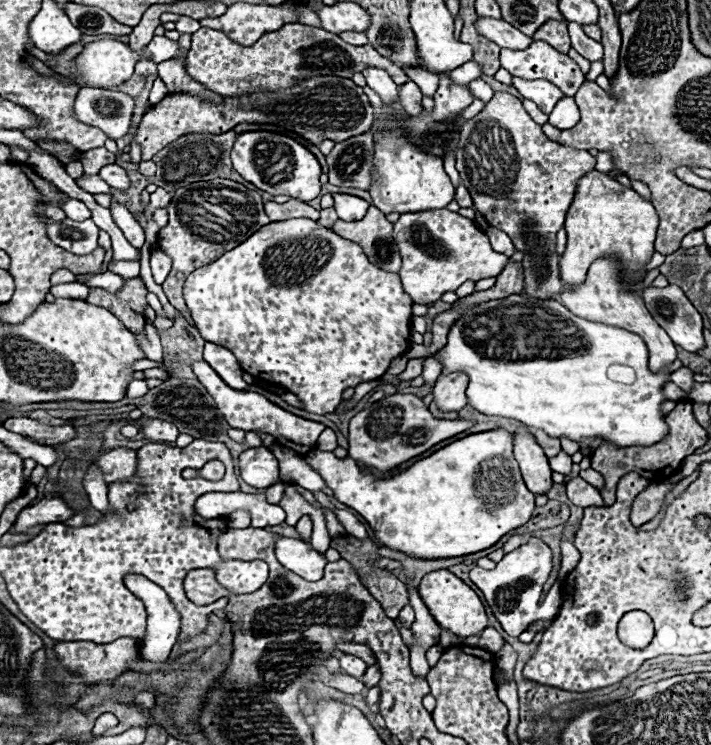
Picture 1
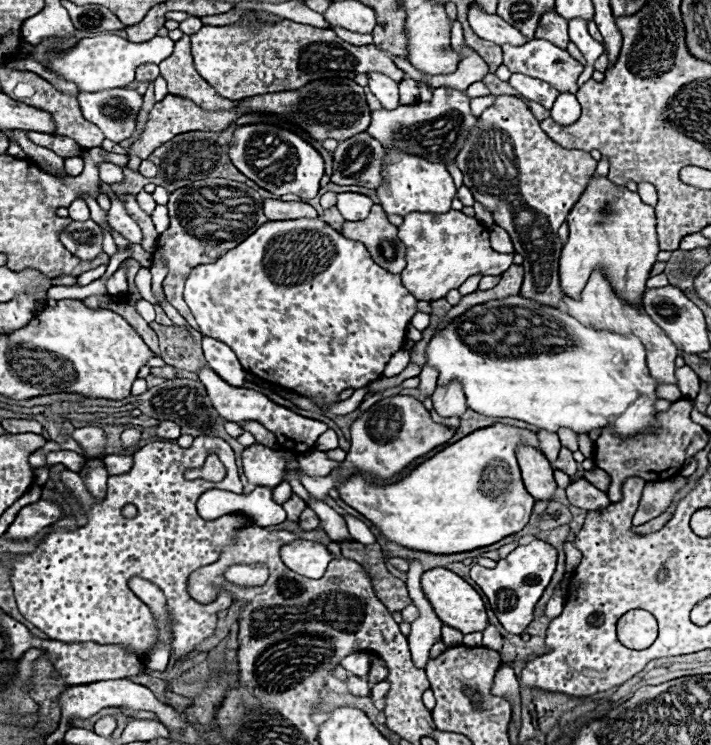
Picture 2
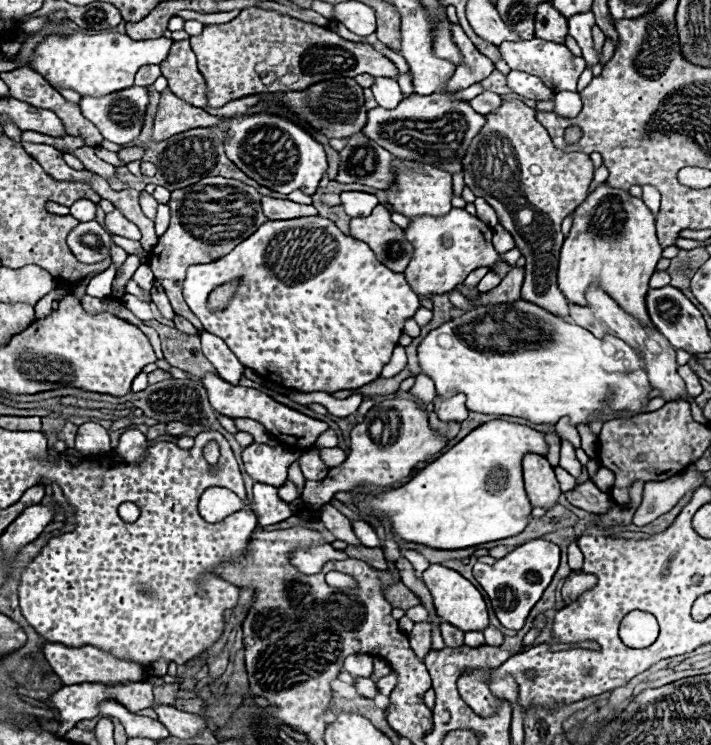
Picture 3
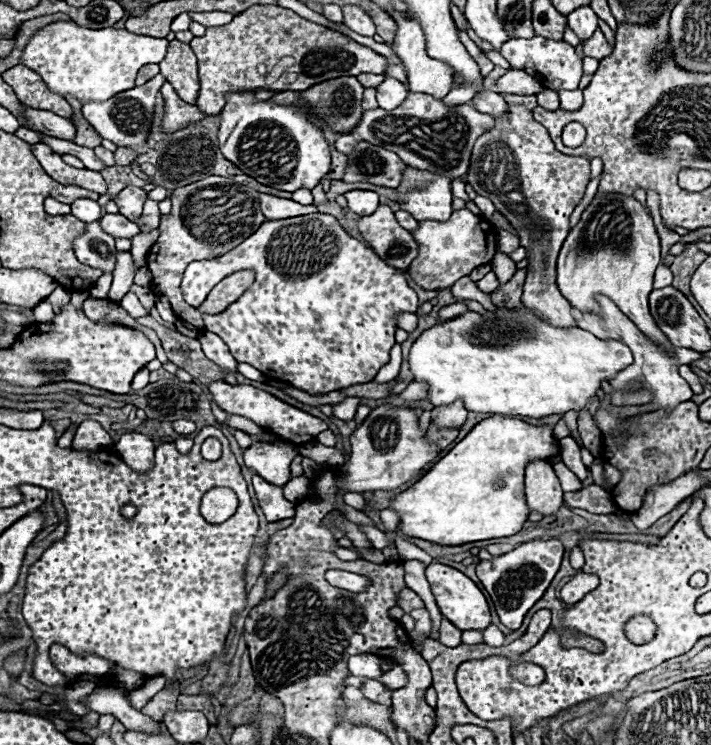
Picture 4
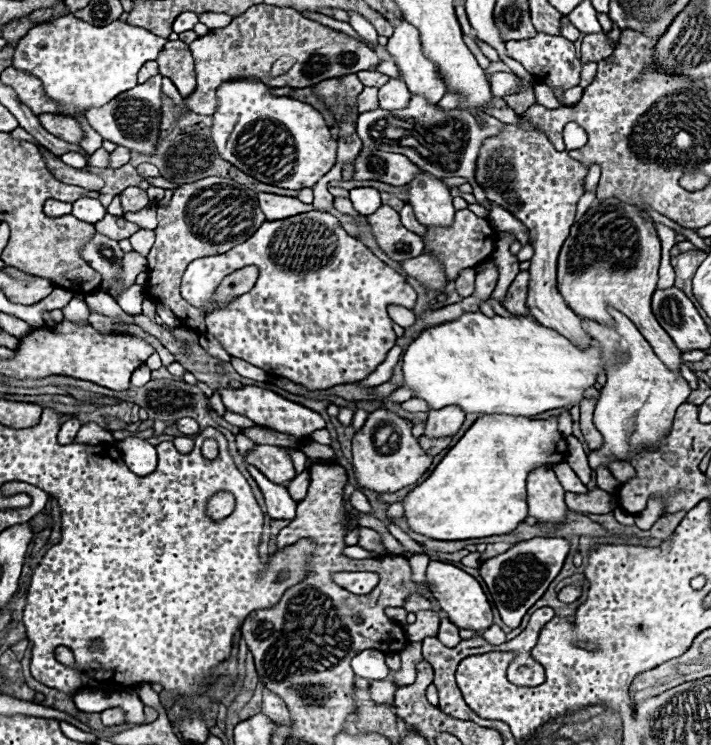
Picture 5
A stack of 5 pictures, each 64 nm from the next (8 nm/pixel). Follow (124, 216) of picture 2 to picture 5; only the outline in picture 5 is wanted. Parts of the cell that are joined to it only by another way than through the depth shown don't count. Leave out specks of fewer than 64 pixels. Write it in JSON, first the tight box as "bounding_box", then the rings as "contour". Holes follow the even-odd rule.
{"bounding_box":[96,214,140,240],"contour":[[[106,214],[106,218],[102,218],[102,222],[96,224],[96,230],[108,238],[114,238],[114,240],[124,240],[124,238],[130,238],[134,232],[140,230],[140,226],[128,222],[126,218],[122,216],[112,216],[112,214]]]}

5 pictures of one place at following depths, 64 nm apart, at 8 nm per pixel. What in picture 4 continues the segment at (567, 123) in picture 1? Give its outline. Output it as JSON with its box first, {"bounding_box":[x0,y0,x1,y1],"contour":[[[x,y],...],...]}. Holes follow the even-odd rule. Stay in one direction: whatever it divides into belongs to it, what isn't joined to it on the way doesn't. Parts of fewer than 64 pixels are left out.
{"bounding_box":[558,90,582,110],"contour":[[[560,90],[558,96],[562,110],[578,110],[582,106],[582,90]]]}

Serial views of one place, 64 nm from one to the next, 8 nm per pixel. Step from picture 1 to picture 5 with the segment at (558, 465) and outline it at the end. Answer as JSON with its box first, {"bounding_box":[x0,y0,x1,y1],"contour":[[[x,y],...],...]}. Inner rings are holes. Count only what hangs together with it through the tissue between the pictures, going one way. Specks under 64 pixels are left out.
{"bounding_box":[566,436,592,484],"contour":[[[568,436],[566,438],[566,444],[568,444],[568,456],[566,456],[566,462],[570,464],[570,468],[578,474],[578,478],[588,484],[590,476],[592,476],[592,470],[586,462],[586,452],[582,448],[582,444],[574,438],[574,436]]]}

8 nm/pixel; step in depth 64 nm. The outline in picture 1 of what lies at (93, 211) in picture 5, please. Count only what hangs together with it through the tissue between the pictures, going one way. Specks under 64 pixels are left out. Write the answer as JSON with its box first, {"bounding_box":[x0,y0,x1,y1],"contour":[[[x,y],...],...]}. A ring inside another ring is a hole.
{"bounding_box":[60,198,92,222],"contour":[[[66,198],[66,200],[60,204],[60,208],[64,210],[66,218],[76,220],[76,222],[82,222],[82,220],[92,218],[92,212],[90,212],[78,198]]]}

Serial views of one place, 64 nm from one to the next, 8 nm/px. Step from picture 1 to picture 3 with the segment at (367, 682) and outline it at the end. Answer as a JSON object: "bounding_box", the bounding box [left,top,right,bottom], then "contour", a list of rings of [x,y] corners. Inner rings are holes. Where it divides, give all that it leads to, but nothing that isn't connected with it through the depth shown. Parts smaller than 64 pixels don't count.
{"bounding_box":[370,658,390,682],"contour":[[[376,658],[374,660],[374,674],[370,676],[374,682],[378,682],[380,678],[384,678],[384,676],[388,676],[390,674],[390,666],[388,666],[388,662],[386,660],[382,660],[382,658]]]}

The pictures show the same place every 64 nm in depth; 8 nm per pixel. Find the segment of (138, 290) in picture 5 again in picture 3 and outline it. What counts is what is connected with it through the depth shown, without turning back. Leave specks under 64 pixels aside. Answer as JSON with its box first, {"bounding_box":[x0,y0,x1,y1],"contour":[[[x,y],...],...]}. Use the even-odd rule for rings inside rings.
{"bounding_box":[122,294,154,320],"contour":[[[126,294],[126,300],[122,300],[122,302],[124,302],[124,306],[126,306],[128,310],[132,310],[140,320],[152,320],[152,318],[154,318],[148,302],[142,302],[140,298],[130,296],[130,294]]]}

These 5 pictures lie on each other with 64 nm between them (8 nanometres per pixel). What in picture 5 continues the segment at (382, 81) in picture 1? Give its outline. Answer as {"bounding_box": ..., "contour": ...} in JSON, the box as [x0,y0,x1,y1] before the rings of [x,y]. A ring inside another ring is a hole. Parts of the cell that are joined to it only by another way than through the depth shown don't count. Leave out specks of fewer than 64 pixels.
{"bounding_box":[378,78,410,110],"contour":[[[390,78],[378,92],[378,98],[380,98],[380,108],[384,110],[402,110],[408,106],[410,102],[410,92],[408,92],[408,86],[398,80],[398,78]]]}

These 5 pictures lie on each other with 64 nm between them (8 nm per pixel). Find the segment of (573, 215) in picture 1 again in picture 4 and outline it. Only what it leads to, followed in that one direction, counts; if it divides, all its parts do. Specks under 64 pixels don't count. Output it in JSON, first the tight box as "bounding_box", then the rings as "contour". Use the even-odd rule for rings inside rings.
{"bounding_box":[558,194,672,350],"contour":[[[596,194],[594,200],[586,206],[586,210],[580,216],[580,222],[570,230],[568,238],[564,240],[564,246],[558,256],[558,288],[562,296],[578,310],[582,312],[598,312],[598,302],[594,300],[594,294],[604,294],[616,302],[616,306],[658,346],[672,350],[668,338],[658,330],[656,322],[652,320],[648,312],[648,294],[652,292],[654,272],[660,264],[660,238],[656,234],[654,222],[648,214],[648,210],[634,200],[632,196],[622,194]]]}

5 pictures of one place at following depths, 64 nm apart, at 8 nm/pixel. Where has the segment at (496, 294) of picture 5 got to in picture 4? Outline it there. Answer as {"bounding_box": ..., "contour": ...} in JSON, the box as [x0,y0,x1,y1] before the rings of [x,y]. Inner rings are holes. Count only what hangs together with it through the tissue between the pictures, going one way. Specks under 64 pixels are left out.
{"bounding_box":[492,252,516,282],"contour":[[[498,252],[496,256],[494,256],[494,260],[492,260],[492,272],[498,276],[498,280],[500,282],[504,282],[508,276],[512,276],[514,274],[514,270],[516,270],[516,264],[506,256],[506,254],[502,254],[502,252]]]}

